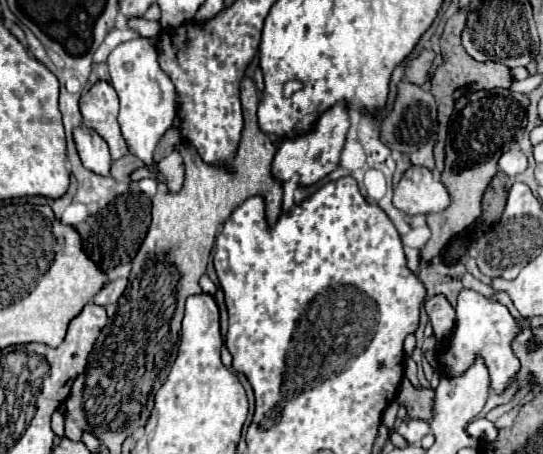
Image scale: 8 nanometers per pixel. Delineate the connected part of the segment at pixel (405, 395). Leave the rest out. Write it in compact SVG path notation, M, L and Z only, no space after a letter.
M407 377L401 381L399 393L397 393L397 403L407 407L407 413L411 419L427 419L429 421L433 417L433 391L413 387Z

